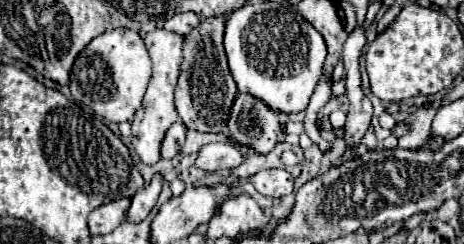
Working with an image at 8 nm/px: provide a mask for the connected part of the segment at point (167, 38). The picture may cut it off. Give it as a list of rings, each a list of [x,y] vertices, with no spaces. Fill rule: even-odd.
[[[155,29],[143,37],[143,43],[153,61],[153,77],[149,81],[149,87],[147,87],[141,107],[135,111],[135,117],[131,121],[131,137],[133,137],[133,145],[135,145],[135,151],[139,153],[141,161],[147,165],[153,165],[161,159],[161,143],[165,139],[167,129],[179,119],[175,105],[173,105],[173,91],[177,85],[177,77],[181,73],[185,37],[165,31],[165,29]]]

